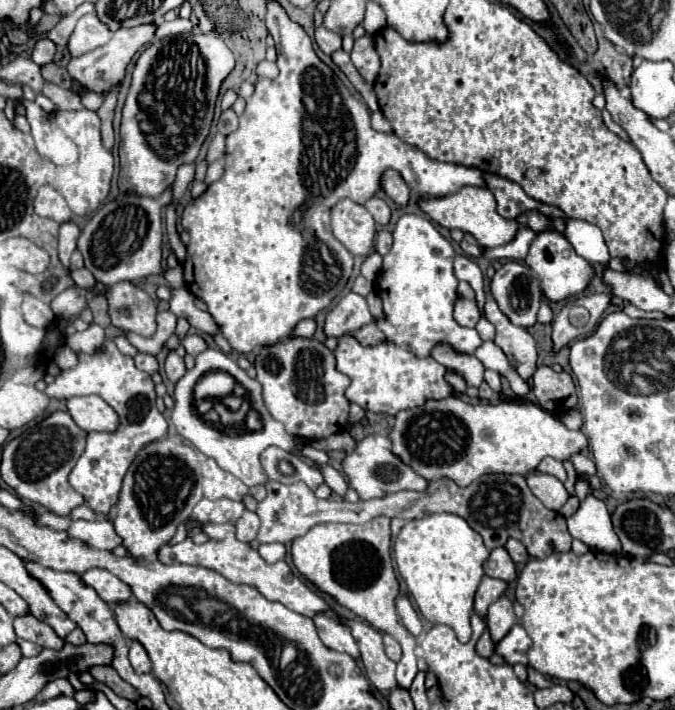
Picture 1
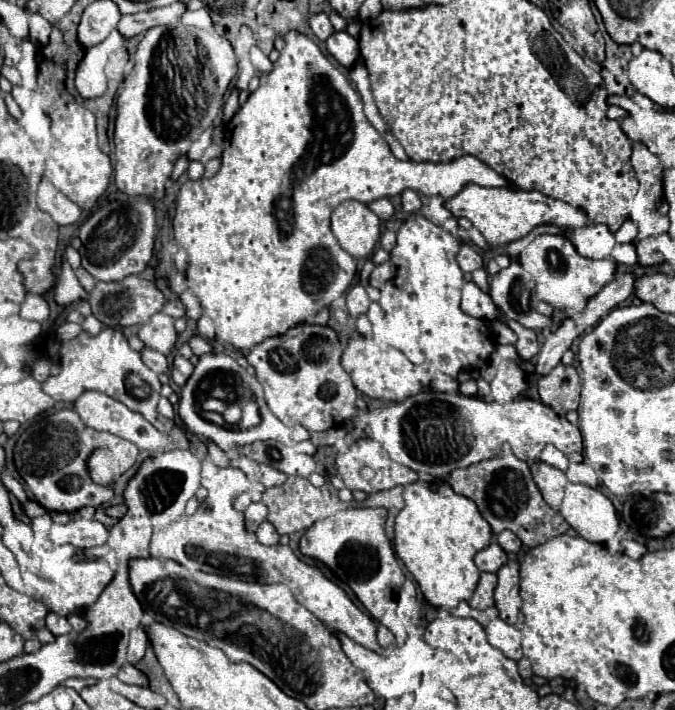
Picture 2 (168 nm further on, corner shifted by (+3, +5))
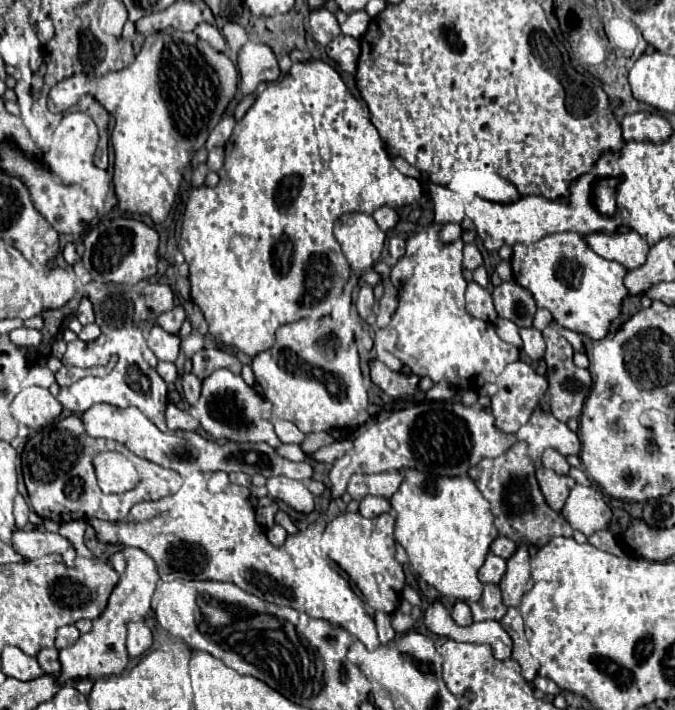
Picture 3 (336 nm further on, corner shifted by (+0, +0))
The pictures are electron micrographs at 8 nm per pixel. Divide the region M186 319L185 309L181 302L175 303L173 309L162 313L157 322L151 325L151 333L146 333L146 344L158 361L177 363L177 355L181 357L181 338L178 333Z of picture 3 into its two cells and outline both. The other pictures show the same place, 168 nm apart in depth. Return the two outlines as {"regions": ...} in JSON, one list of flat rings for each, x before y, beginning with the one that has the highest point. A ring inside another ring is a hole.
{"regions":[[[177,302,169,312,162,313,155,323,159,324,159,326,165,329,165,331,168,331,168,333,178,334,181,324,185,319,185,309,182,307,181,302]],[[159,324,151,325,151,333,146,333,146,344,158,361,177,363,177,355,181,357,181,338,178,334,168,333]]]}

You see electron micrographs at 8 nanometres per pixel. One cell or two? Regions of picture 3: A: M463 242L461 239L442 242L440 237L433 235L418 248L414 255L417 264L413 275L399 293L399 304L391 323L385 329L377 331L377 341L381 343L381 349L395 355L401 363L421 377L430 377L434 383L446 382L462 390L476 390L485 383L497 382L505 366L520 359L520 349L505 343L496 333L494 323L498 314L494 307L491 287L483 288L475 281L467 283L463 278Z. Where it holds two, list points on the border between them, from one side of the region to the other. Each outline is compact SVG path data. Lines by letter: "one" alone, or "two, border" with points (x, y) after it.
A: two, border (468, 283), (465, 290), (465, 309), (472, 316), (493, 324)

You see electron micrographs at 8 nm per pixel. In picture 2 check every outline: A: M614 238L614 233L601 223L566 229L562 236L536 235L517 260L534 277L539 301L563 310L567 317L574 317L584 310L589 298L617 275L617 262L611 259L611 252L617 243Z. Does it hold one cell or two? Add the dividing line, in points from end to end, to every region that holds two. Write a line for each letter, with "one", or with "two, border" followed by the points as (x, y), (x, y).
A: two, border (563, 234), (582, 255), (592, 259), (606, 257), (610, 259)

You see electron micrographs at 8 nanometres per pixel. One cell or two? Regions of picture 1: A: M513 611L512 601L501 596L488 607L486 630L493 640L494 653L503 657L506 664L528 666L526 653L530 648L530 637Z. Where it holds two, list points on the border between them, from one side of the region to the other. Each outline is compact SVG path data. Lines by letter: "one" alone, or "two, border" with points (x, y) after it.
A: two, border (517, 620), (506, 633), (494, 644)

